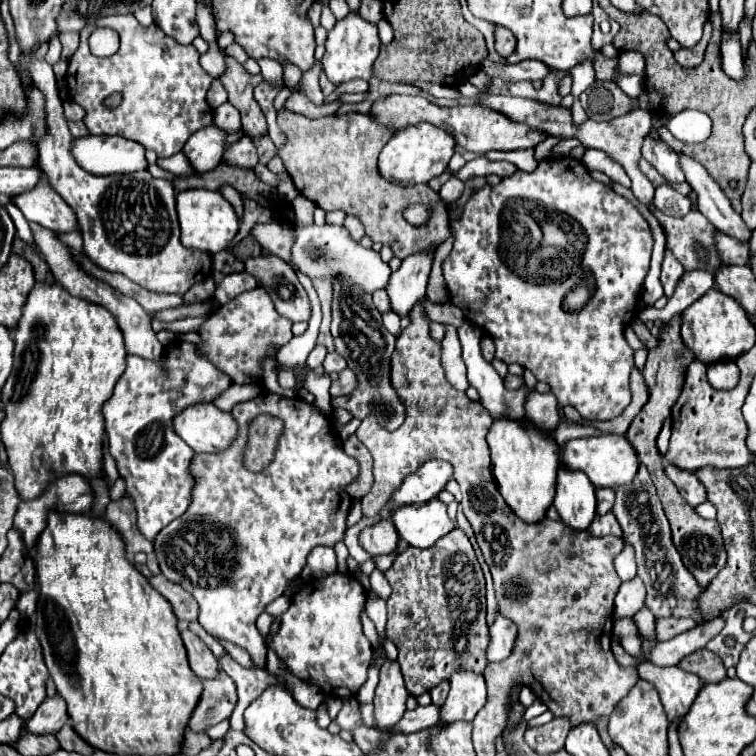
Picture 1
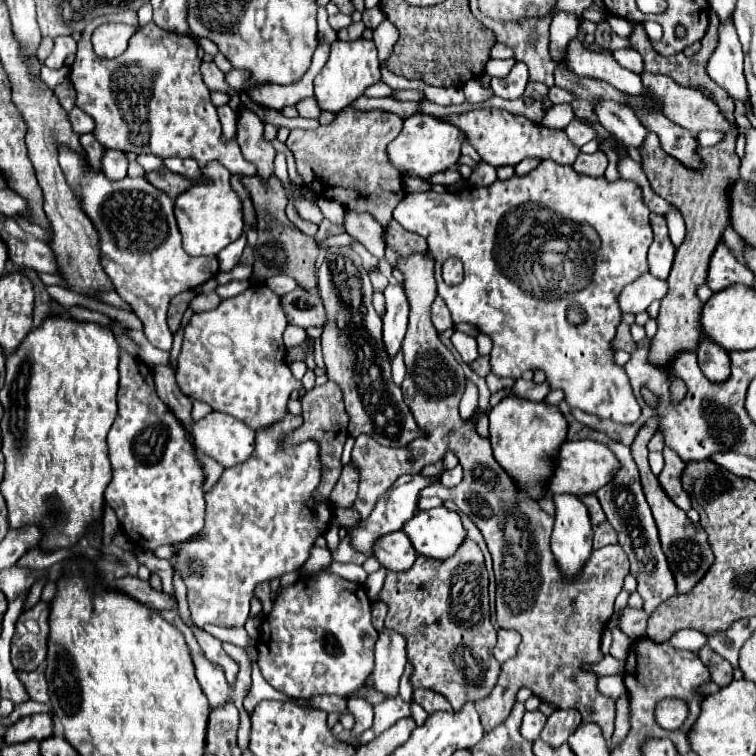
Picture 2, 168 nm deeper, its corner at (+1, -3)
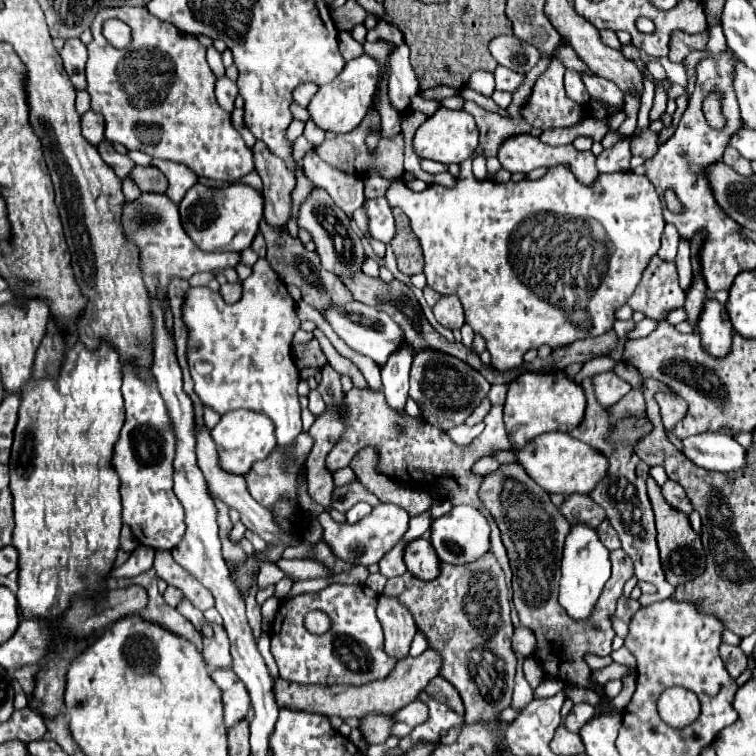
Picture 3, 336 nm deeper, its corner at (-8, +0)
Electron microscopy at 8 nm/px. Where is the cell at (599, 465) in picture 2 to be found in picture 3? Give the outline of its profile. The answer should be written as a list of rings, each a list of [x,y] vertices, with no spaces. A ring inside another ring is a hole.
[[[545,433],[533,439],[529,445],[513,451],[517,453],[517,461],[539,487],[543,487],[547,493],[561,493],[565,497],[573,493],[593,491],[597,483],[605,479],[609,469],[609,459],[601,451],[571,437],[569,433]]]

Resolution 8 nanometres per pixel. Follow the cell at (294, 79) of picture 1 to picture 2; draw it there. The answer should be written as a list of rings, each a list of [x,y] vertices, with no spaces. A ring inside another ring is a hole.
[[[306,98],[296,106],[302,118],[320,118],[320,108],[318,108],[318,104],[312,104],[312,100],[314,98]]]

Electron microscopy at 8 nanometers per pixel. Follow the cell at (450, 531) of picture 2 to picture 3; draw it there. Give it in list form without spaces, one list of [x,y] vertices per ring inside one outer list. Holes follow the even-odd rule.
[[[459,505],[453,507],[451,513],[441,515],[433,519],[431,523],[431,545],[437,551],[437,557],[443,563],[453,563],[453,565],[465,565],[469,561],[475,561],[483,553],[489,551],[489,525],[487,519],[469,505]]]

